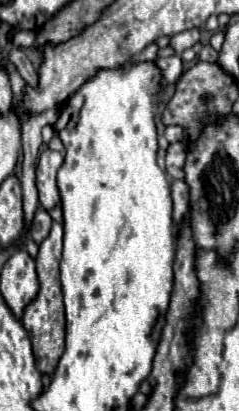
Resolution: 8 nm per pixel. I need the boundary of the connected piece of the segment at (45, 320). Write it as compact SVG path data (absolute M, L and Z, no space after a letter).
M53 224L51 234L41 242L39 254L35 258L37 264L37 276L39 276L39 294L37 298L25 308L23 314L23 326L29 332L33 354L37 360L37 368L43 374L53 374L61 354L63 354L63 338L65 338L65 310L63 310L63 294L61 294L61 282L59 282L59 260L61 260L61 244L63 244L63 226Z

